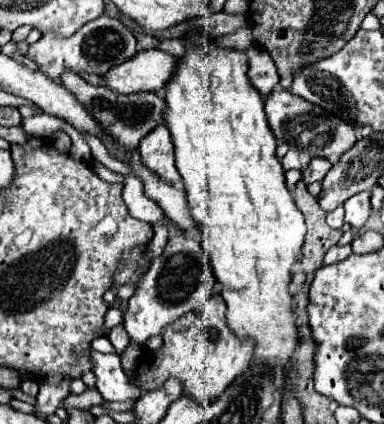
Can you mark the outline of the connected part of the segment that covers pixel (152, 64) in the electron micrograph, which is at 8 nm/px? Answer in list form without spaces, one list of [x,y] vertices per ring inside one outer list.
[[[158,49],[138,51],[132,59],[124,61],[104,75],[104,87],[124,95],[158,91],[168,83],[174,67],[176,57],[172,57],[170,53]]]

